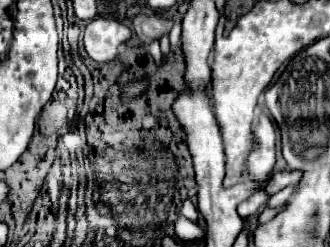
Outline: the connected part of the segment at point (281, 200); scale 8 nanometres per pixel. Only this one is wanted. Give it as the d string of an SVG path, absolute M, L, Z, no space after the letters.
M295 185L287 186L280 193L276 193L276 195L272 195L270 197L270 201L268 201L268 205L270 207L278 207L278 205L284 205L286 201L288 201L288 197L292 195Z

